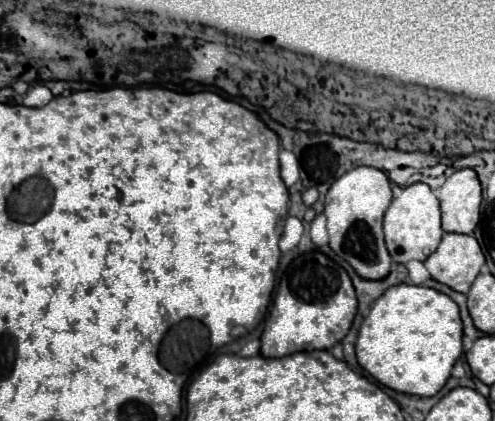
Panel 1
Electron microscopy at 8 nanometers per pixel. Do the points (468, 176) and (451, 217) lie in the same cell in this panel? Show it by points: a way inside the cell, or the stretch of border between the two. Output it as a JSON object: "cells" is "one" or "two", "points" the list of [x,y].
{"cells":"one","points":[[455,196]]}

